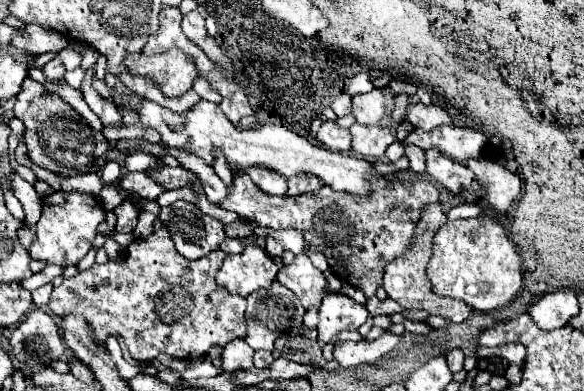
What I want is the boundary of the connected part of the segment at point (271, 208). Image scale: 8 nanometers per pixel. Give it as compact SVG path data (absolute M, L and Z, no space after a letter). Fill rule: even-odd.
M235 172L235 186L229 188L229 196L219 206L233 210L259 226L301 230L309 252L321 252L331 270L345 284L355 286L367 298L373 298L381 286L385 266L409 252L417 222L421 220L421 210L433 202L439 202L439 190L431 182L417 178L395 182L391 188L377 180L373 184L373 194L369 196L335 192L329 186L303 196L269 196L259 190L245 172Z

